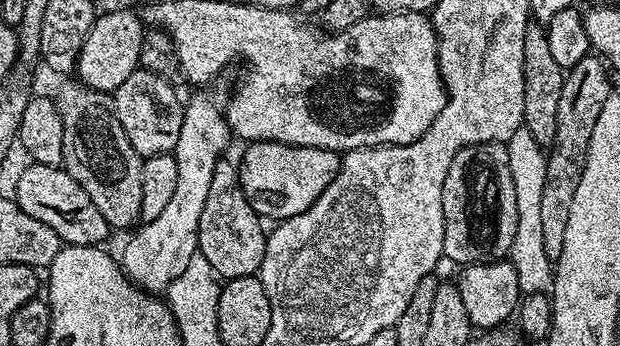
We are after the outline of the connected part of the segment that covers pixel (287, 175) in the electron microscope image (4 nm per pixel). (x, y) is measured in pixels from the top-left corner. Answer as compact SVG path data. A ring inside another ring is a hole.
M256 141L250 142L244 149L246 149L243 159L238 162L237 168L239 171L239 182L242 185L242 190L245 191L245 195L253 206L254 211L260 217L268 219L267 217L273 218L273 221L280 221L285 218L292 218L293 215L300 214L301 211L307 210L312 203L314 203L321 195L321 191L325 189L333 181L336 175L339 173L339 163L341 160L340 154L336 150L325 149L325 148L311 148L311 147L299 147L291 146L287 144L279 144L276 141Z

